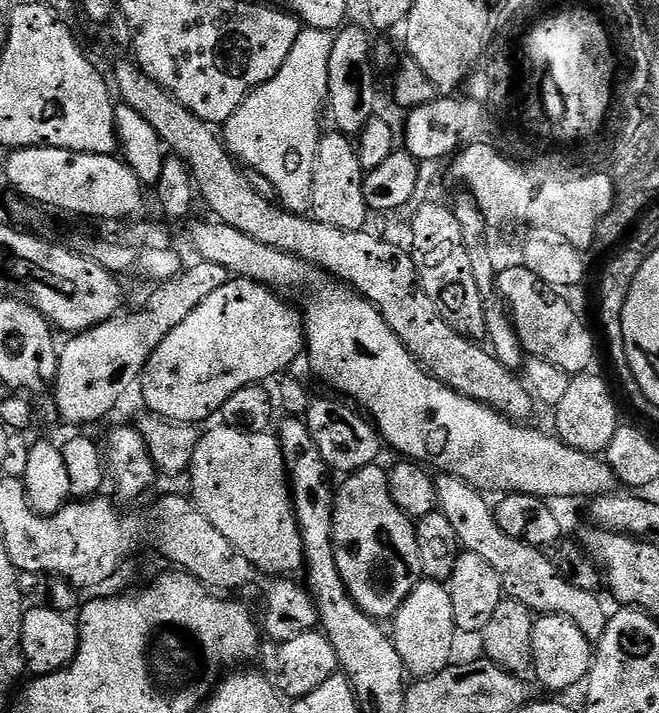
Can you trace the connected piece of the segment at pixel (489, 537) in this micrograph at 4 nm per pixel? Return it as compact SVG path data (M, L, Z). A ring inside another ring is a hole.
M447 474L437 475L435 481L439 511L450 518L450 526L454 526L454 534L458 534L461 545L467 551L478 554L478 558L486 558L486 562L494 566L507 599L522 602L536 614L557 612L560 616L570 618L580 627L582 634L586 634L588 640L595 642L602 638L610 612L609 609L604 609L596 592L582 590L571 584L558 571L551 555L518 538L510 538L510 534L506 534L506 530L498 526L493 505L484 501L486 496L481 489L473 488L462 478Z

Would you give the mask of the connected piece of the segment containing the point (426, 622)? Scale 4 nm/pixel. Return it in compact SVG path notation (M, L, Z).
M421 579L396 611L394 623L396 625L390 628L390 636L395 641L404 667L413 677L433 676L453 663L452 647L456 644L458 629L454 622L454 606L450 606L450 594L441 581Z

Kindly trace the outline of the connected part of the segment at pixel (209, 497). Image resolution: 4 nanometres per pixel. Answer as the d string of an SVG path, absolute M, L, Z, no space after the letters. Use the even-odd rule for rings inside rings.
M219 426L220 428L212 428L209 432L205 431L200 437L198 446L194 450L192 458L192 466L190 469L190 477L192 476L192 492L191 499L202 510L202 514L206 514L206 518L210 518L210 522L214 522L214 527L242 553L250 563L255 564L261 573L272 572L268 574L296 574L296 572L305 567L306 553L304 550L303 535L300 533L300 526L296 521L296 512L292 508L292 493L288 483L288 470L284 466L284 455L280 449L280 441L271 431L267 432L243 432L237 428L229 428L227 426Z

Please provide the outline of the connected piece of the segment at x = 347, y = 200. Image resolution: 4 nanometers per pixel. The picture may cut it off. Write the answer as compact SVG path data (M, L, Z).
M325 131L320 137L314 162L314 182L312 183L313 220L326 222L326 226L338 226L338 230L365 231L369 227L370 209L364 193L366 169L358 162L356 144L343 132Z

